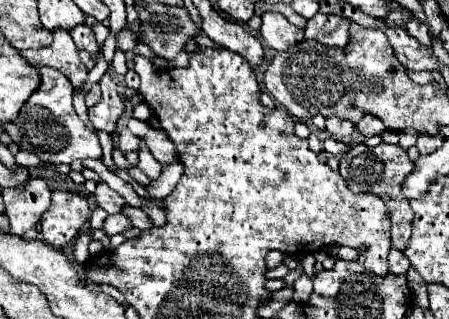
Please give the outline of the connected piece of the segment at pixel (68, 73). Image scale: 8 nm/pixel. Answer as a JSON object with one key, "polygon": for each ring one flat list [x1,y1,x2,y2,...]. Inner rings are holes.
{"polygon":[[54,30,54,42,48,48,24,50,22,56,32,66,52,66,60,70,74,86,74,90,82,90,88,70,78,58,78,48,74,46,68,30]]}

